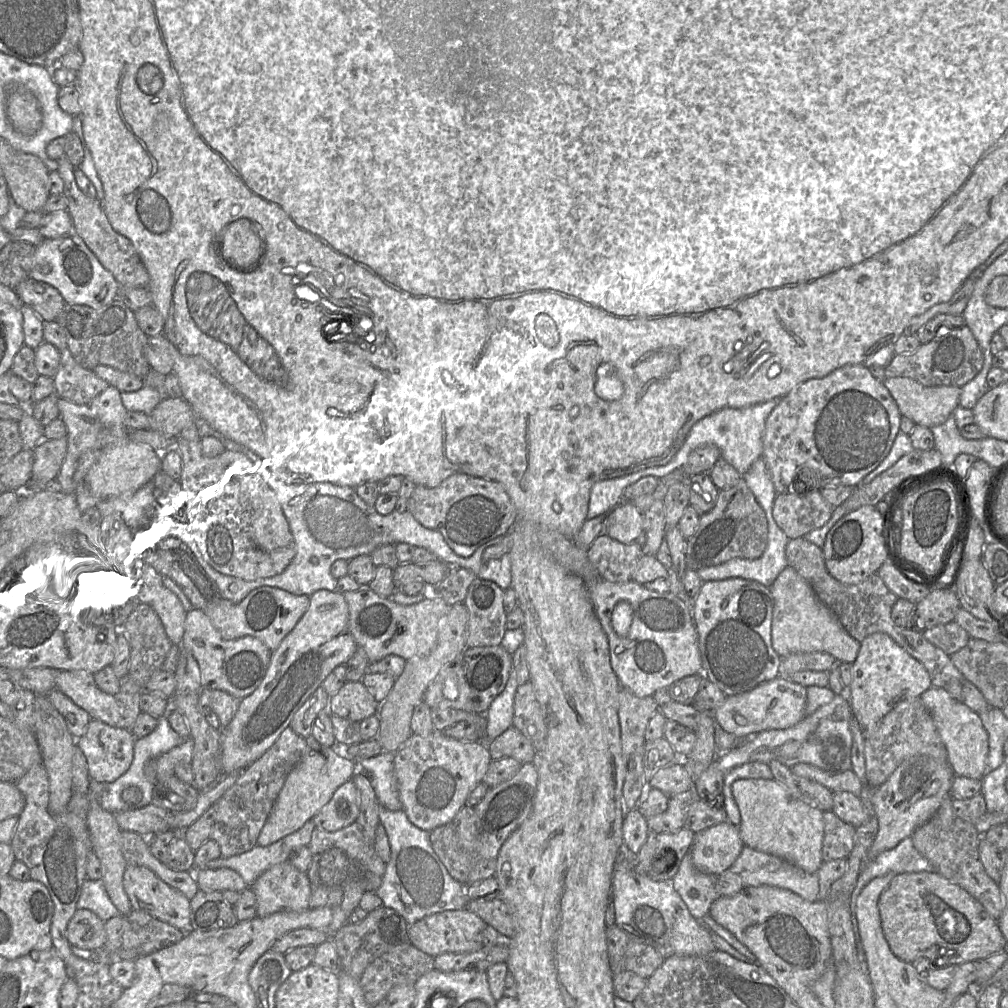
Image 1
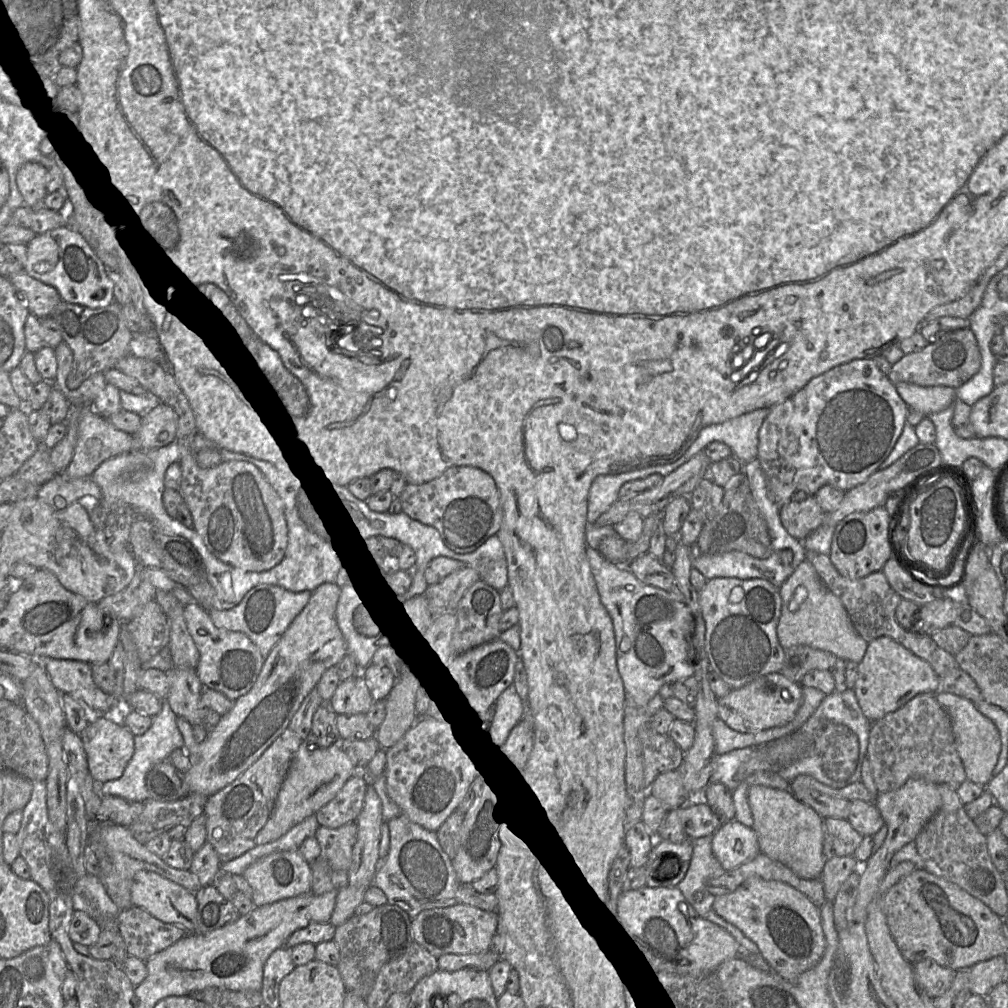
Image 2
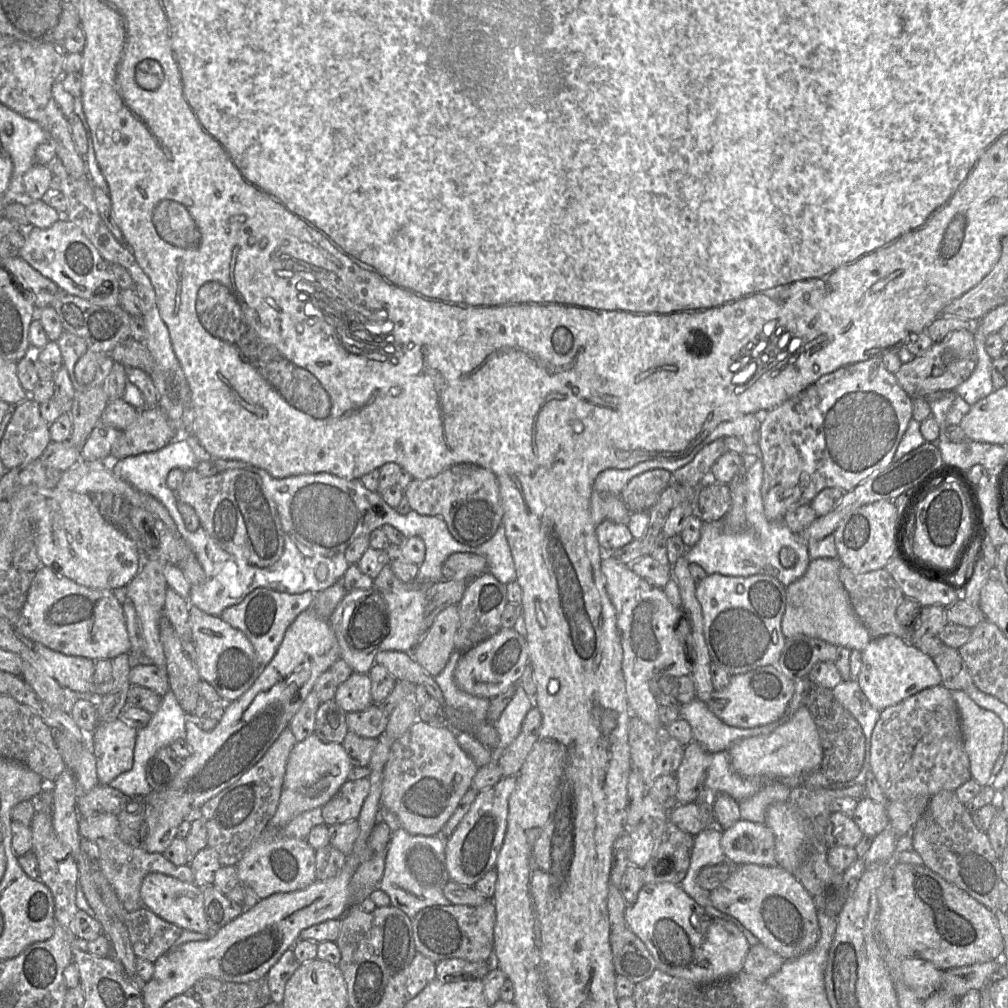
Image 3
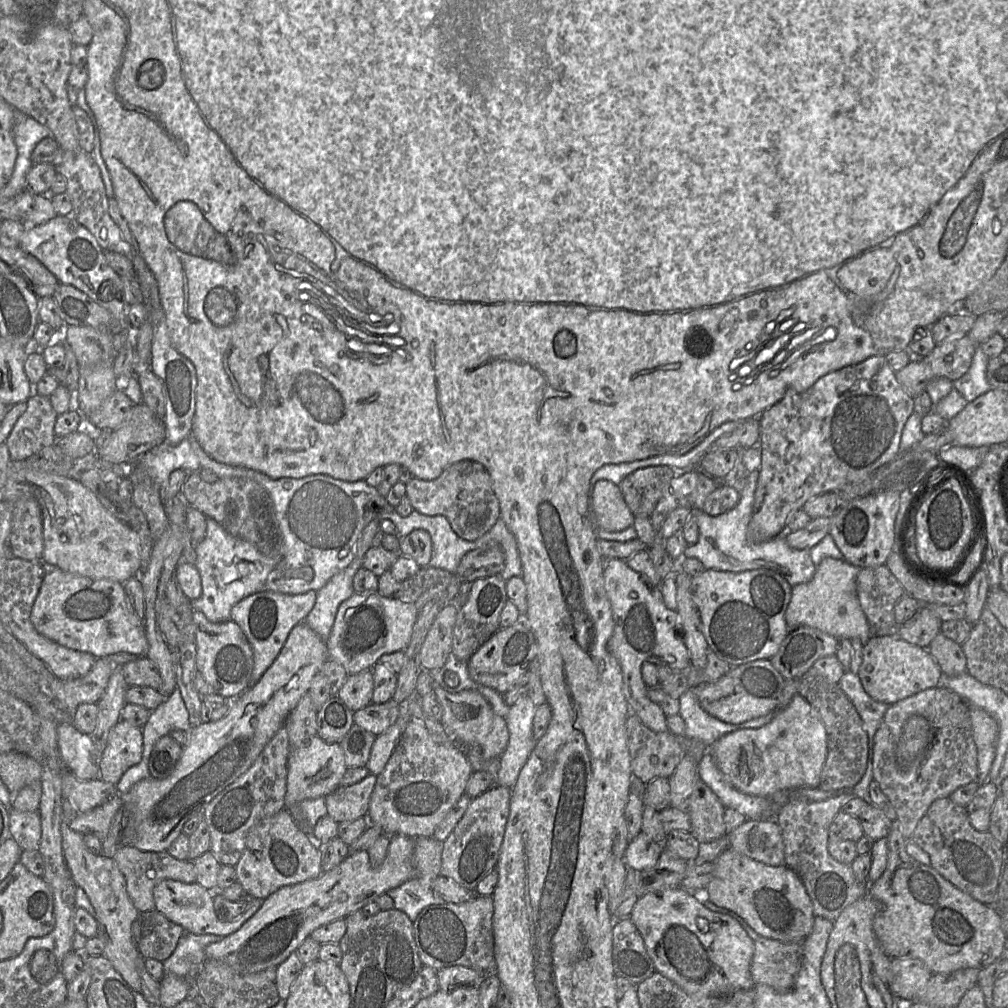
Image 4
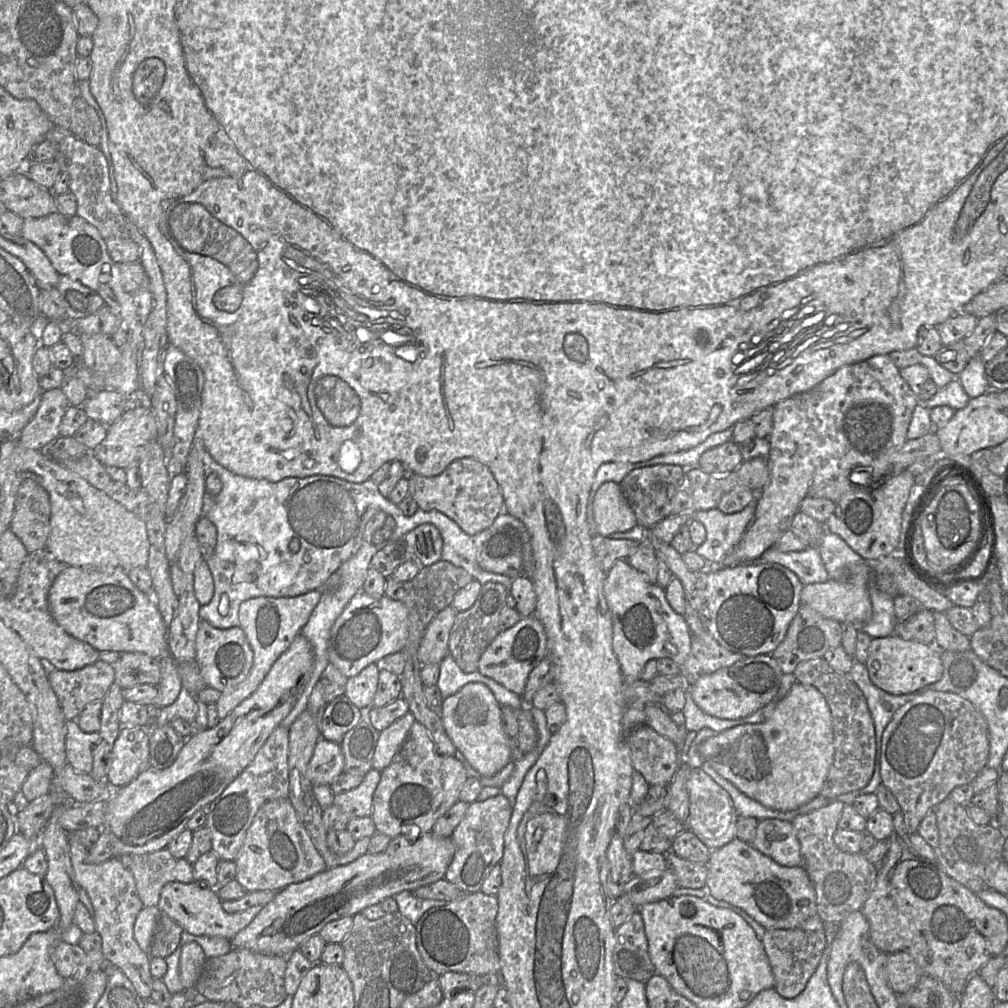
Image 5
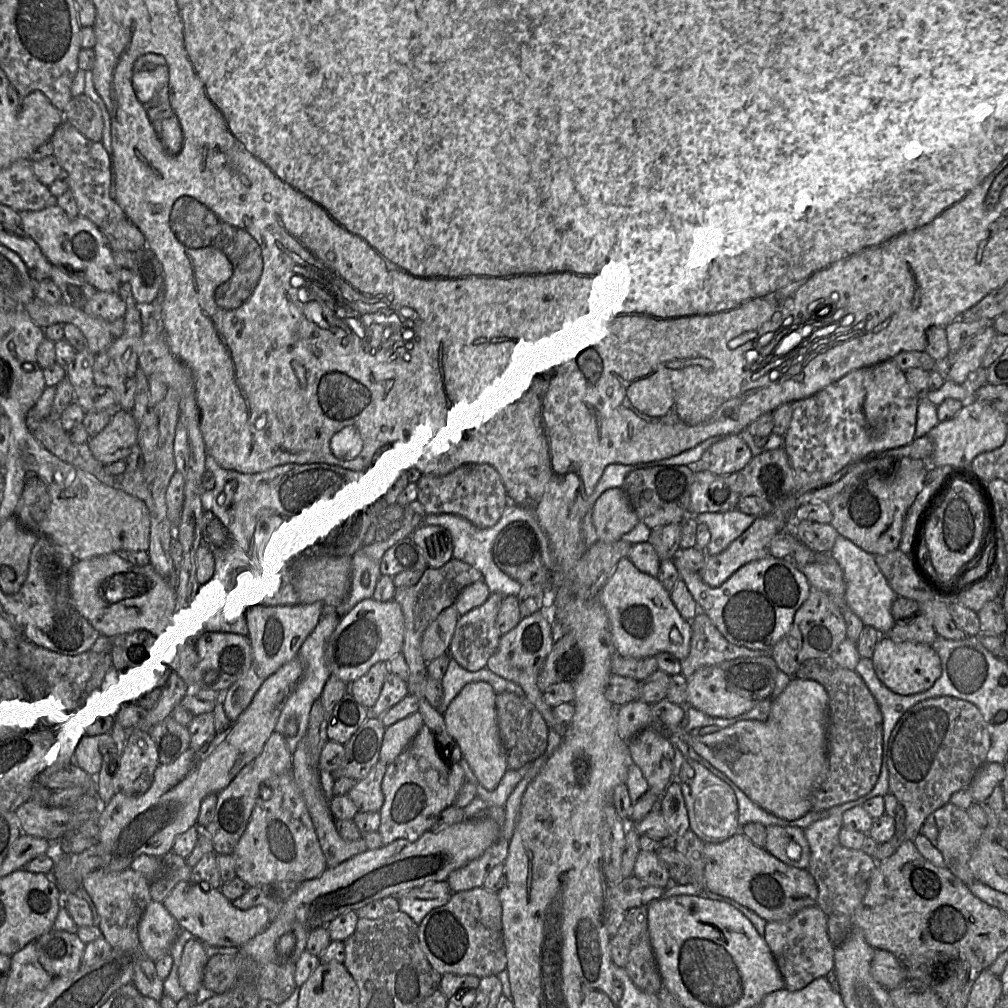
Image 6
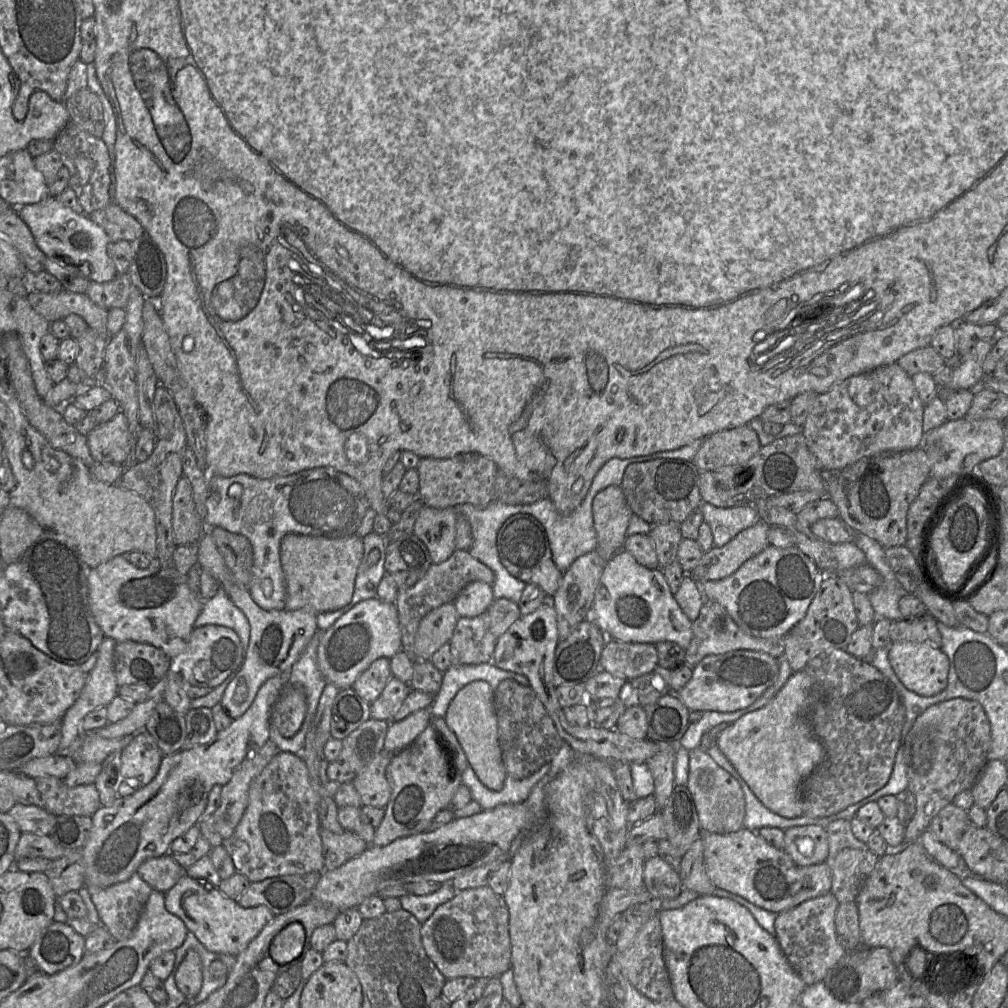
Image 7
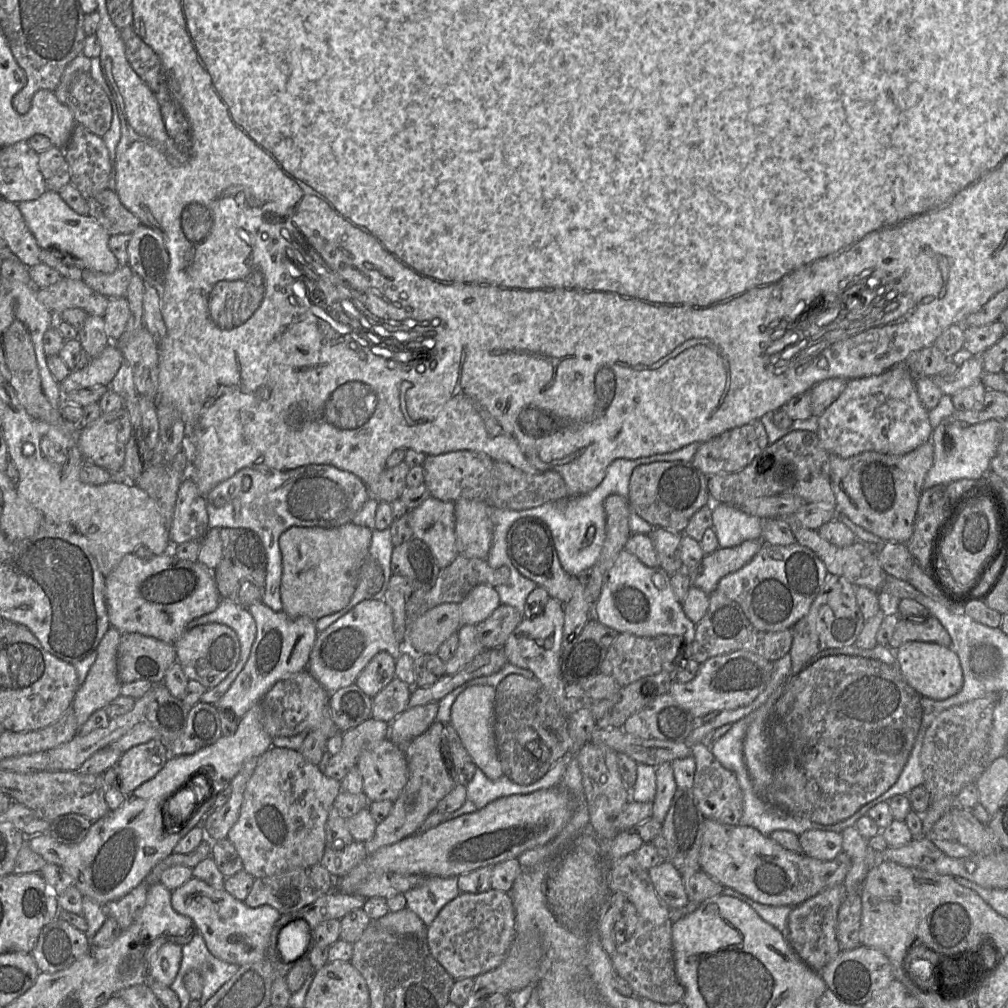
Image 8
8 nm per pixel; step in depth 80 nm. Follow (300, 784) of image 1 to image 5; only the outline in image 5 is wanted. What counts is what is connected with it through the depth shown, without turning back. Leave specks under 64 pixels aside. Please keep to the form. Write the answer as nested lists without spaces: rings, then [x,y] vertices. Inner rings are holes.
[[[322,737],[315,745],[307,768],[307,778],[315,785],[331,785],[343,773],[344,755],[339,743]]]

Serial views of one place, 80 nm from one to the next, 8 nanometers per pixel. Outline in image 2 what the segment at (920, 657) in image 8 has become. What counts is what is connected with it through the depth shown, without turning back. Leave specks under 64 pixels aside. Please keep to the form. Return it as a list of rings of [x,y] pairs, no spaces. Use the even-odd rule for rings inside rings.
[[[881,636],[868,642],[865,654],[858,663],[853,690],[864,716],[871,722],[876,722],[919,694],[936,694],[939,685],[940,678],[928,662],[917,657],[893,638]]]

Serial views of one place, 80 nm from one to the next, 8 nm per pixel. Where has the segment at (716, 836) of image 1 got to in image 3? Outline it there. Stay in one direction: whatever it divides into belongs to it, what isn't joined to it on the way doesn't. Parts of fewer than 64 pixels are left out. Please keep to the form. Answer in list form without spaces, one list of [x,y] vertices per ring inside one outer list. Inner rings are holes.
[[[738,820],[722,830],[721,847],[726,861],[734,865],[776,865],[775,836],[764,823]]]

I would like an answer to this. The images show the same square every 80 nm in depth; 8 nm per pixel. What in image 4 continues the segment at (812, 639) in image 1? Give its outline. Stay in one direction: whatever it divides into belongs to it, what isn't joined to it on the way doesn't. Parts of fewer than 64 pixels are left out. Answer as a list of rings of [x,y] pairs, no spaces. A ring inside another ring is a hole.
[[[825,558],[816,567],[813,578],[793,587],[785,620],[790,629],[809,626],[819,629],[838,640],[859,639],[865,645],[871,638],[871,630],[857,596],[856,579],[860,568],[847,561]]]

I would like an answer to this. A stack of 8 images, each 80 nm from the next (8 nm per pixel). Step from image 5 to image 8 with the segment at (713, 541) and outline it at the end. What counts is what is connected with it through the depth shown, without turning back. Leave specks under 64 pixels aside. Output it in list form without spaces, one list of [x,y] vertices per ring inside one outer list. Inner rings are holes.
[[[713,503],[712,529],[720,548],[738,546],[748,540],[760,540],[762,520],[736,505]]]

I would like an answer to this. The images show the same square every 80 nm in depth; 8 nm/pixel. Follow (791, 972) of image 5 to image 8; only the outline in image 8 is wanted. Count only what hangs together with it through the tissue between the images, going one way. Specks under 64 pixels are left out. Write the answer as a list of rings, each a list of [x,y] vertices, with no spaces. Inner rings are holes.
[[[837,884],[793,907],[788,917],[788,940],[799,957],[819,972],[841,952],[837,940],[837,914],[847,893],[843,884]]]

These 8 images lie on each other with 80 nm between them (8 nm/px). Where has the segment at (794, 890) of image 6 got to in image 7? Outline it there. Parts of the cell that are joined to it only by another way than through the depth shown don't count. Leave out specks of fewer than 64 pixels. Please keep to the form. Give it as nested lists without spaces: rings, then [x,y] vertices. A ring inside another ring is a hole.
[[[745,828],[729,834],[701,831],[701,839],[705,871],[716,888],[741,896],[764,910],[780,914],[831,890],[831,870],[825,862],[799,866],[786,852],[769,845],[757,832]]]

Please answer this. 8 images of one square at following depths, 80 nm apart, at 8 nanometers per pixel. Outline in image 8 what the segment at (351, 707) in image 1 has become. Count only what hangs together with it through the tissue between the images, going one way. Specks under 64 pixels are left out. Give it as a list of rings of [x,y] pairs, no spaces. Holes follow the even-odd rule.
[[[387,651],[378,652],[359,673],[356,685],[374,698],[396,677],[396,658]]]

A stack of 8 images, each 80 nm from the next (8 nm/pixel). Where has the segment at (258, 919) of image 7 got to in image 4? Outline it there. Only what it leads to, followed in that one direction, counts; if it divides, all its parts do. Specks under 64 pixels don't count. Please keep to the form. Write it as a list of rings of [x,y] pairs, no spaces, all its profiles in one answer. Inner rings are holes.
[[[165,879],[160,881],[153,889],[155,911],[163,914],[170,921],[180,925],[184,931],[193,934],[211,934],[227,936],[237,931],[261,907],[264,899],[253,897],[249,907],[232,921],[220,921],[214,911],[214,892],[205,889],[198,883],[184,883],[176,880]]]

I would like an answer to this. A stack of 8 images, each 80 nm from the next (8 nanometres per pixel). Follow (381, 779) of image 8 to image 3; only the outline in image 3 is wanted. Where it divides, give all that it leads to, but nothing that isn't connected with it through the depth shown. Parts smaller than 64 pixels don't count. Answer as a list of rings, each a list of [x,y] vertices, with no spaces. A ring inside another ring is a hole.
[[[368,778],[347,780],[322,808],[326,825],[336,825],[358,820],[365,799],[370,791]]]

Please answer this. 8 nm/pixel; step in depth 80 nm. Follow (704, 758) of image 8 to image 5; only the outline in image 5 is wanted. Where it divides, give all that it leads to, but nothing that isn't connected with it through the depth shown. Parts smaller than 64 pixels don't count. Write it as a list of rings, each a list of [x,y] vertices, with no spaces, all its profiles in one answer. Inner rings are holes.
[[[690,768],[687,781],[689,814],[686,828],[710,850],[718,849],[736,837],[737,813],[729,793],[701,768]]]

